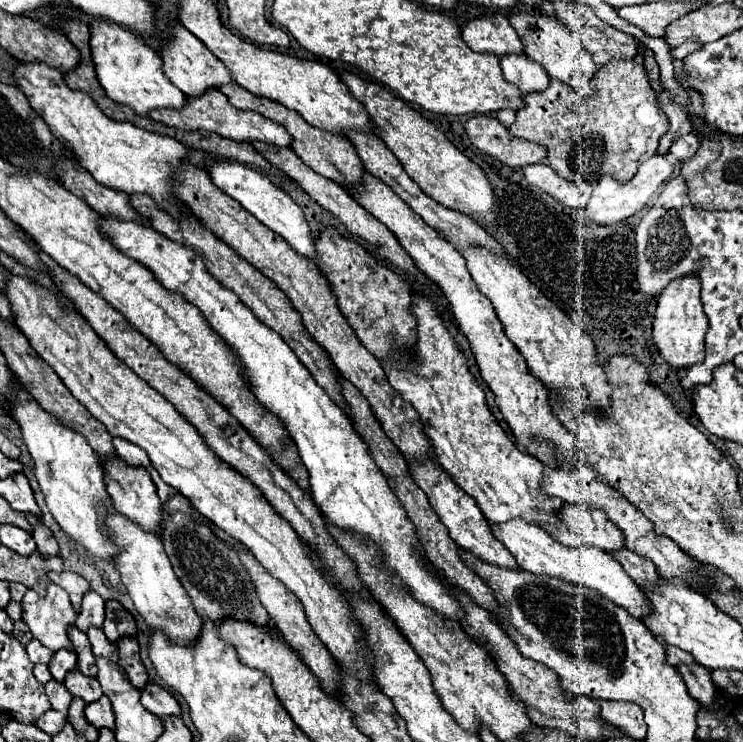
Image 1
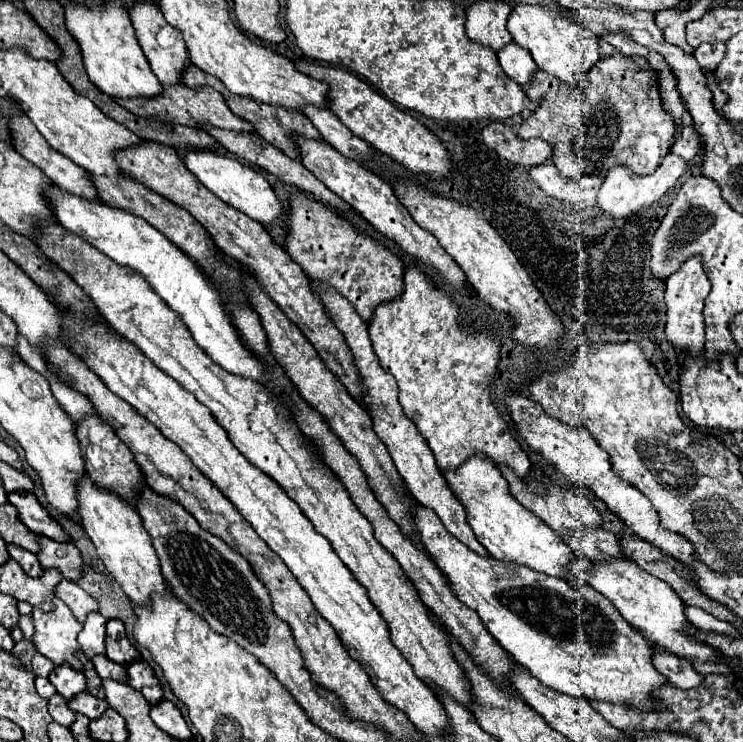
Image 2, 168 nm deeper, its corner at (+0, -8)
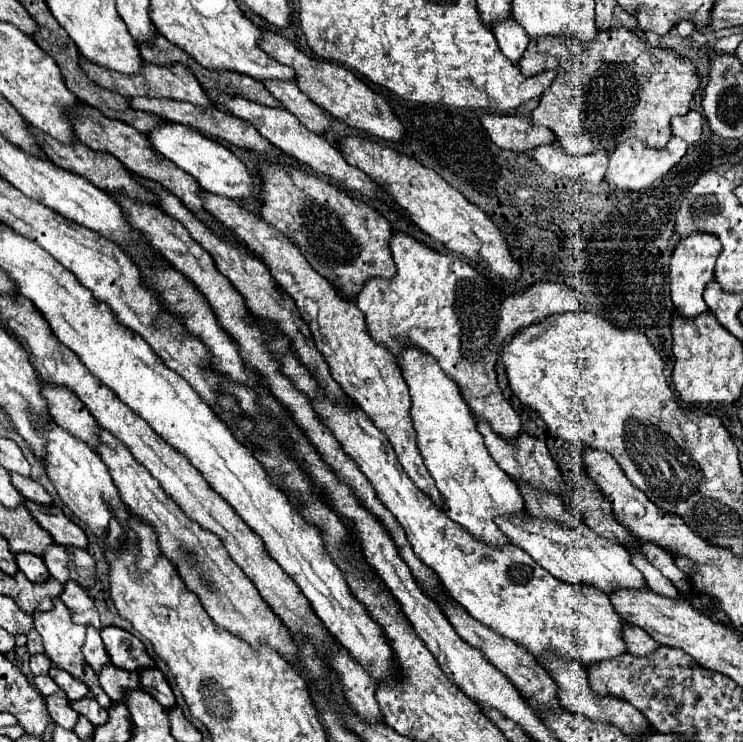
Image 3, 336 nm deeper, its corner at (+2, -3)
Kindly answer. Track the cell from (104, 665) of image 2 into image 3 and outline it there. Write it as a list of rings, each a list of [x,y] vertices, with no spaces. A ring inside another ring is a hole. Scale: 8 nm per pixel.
[[[107,663],[99,671],[99,683],[101,683],[103,691],[113,701],[121,701],[121,695],[123,695],[125,689],[137,689],[139,687],[139,675],[137,675],[137,671],[117,669],[111,663]]]

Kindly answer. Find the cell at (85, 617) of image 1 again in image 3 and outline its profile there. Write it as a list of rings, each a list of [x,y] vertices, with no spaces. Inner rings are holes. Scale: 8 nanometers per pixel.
[[[87,625],[87,639],[85,639],[85,645],[83,645],[83,655],[85,655],[85,661],[93,667],[95,673],[99,673],[99,669],[109,663],[109,655],[103,647],[103,641],[99,637],[99,631],[95,627],[89,627]]]

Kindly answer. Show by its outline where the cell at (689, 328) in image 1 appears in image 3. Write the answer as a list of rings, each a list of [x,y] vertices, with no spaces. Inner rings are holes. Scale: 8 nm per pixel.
[[[711,233],[689,235],[675,247],[669,263],[669,279],[671,279],[669,285],[671,285],[671,301],[675,305],[677,315],[697,317],[707,311],[707,305],[703,301],[703,291],[713,281],[713,267],[715,267],[715,259],[719,257],[719,251],[721,251],[721,243]]]

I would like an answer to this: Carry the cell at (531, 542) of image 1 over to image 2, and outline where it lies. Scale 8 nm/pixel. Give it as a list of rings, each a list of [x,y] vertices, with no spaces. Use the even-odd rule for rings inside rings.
[[[473,454],[459,468],[445,470],[443,478],[453,490],[455,498],[463,504],[467,512],[467,522],[477,540],[487,548],[493,558],[525,564],[549,576],[565,576],[567,564],[575,560],[575,552],[567,544],[563,544],[561,538],[555,536],[555,532],[547,524],[543,524],[543,520],[539,520],[511,496],[507,480],[485,454]]]

